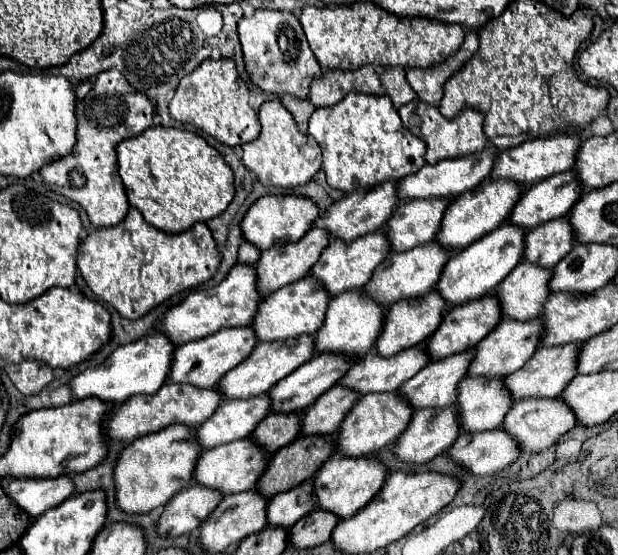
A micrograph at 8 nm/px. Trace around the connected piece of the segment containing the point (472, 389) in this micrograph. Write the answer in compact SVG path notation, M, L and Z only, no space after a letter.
M463 379L457 387L457 411L461 431L481 433L499 427L511 403L511 395L503 387L501 379Z

